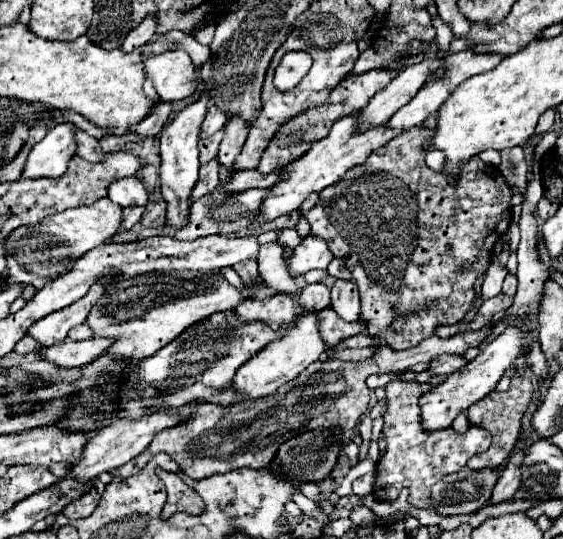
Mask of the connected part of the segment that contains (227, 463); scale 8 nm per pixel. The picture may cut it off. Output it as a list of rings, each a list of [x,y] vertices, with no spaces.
[[[488,323],[484,329],[456,333],[446,339],[440,339],[434,335],[408,351],[394,351],[390,347],[386,349],[384,345],[376,353],[376,357],[366,361],[356,361],[356,363],[340,361],[340,359],[316,361],[304,373],[300,373],[296,381],[284,383],[276,393],[264,399],[244,401],[230,407],[220,407],[212,403],[198,405],[196,409],[192,409],[192,415],[188,417],[186,423],[160,431],[154,437],[154,441],[148,445],[148,449],[144,449],[144,453],[140,453],[132,461],[116,469],[114,475],[132,477],[140,473],[146,467],[146,463],[158,453],[168,453],[180,465],[180,469],[192,479],[202,479],[202,477],[232,471],[238,467],[264,469],[272,463],[278,447],[288,439],[292,439],[294,435],[300,435],[304,431],[328,429],[332,425],[340,425],[348,431],[354,429],[358,419],[368,411],[370,389],[366,385],[366,379],[372,373],[392,373],[392,371],[406,371],[406,369],[420,373],[428,369],[430,361],[442,353],[464,355],[470,347],[482,345],[492,333],[492,329],[494,329],[494,323]]]

